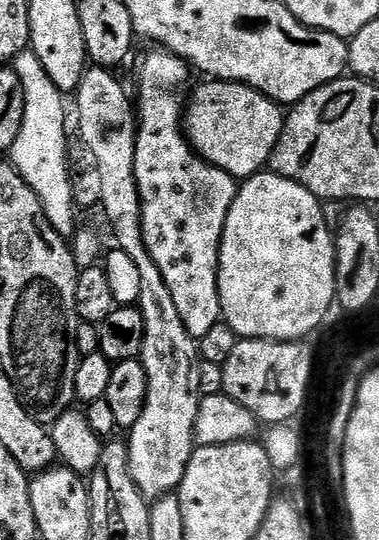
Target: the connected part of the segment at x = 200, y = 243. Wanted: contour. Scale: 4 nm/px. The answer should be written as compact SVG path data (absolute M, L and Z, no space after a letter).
M152 48L136 70L136 82L140 85L140 102L138 98L134 180L138 184L138 196L142 204L142 236L150 252L150 260L158 264L158 272L162 272L162 280L166 280L166 288L170 288L170 297L178 308L178 316L182 318L186 332L190 332L190 336L198 340L206 336L206 331L214 328L214 324L222 321L218 296L220 241L226 228L230 204L234 204L238 182L226 172L222 172L222 168L201 158L182 133L182 115L185 107L182 95L185 93L184 85L188 82L188 70L190 71L189 63L163 48Z

